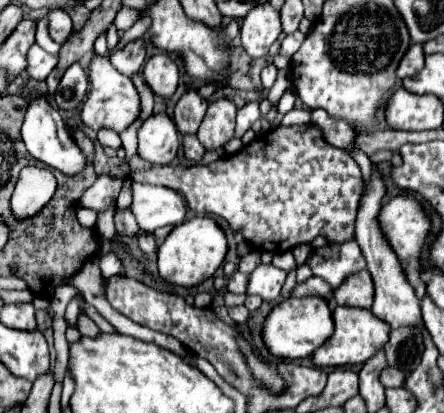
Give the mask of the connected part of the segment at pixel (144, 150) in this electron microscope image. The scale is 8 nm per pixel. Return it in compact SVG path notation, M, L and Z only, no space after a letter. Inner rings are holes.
M166 112L152 114L138 130L138 156L152 164L170 164L180 148L180 134Z

